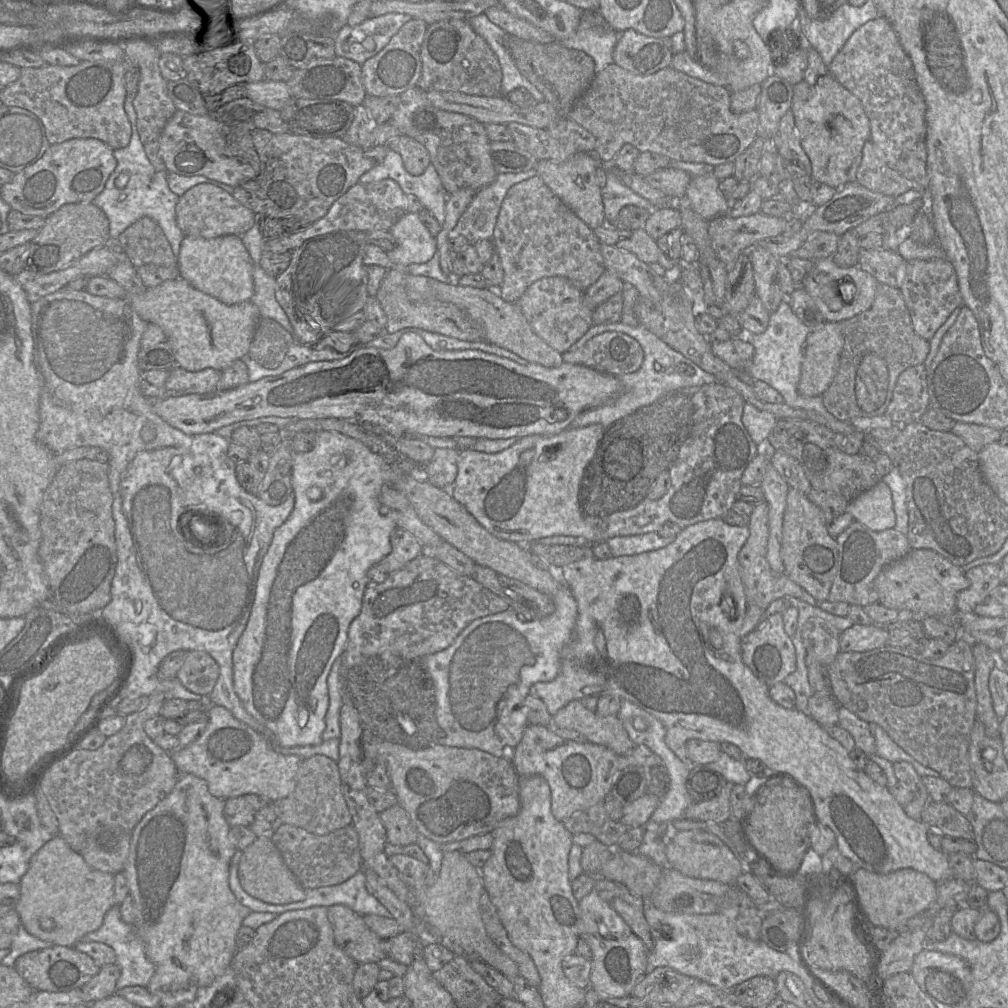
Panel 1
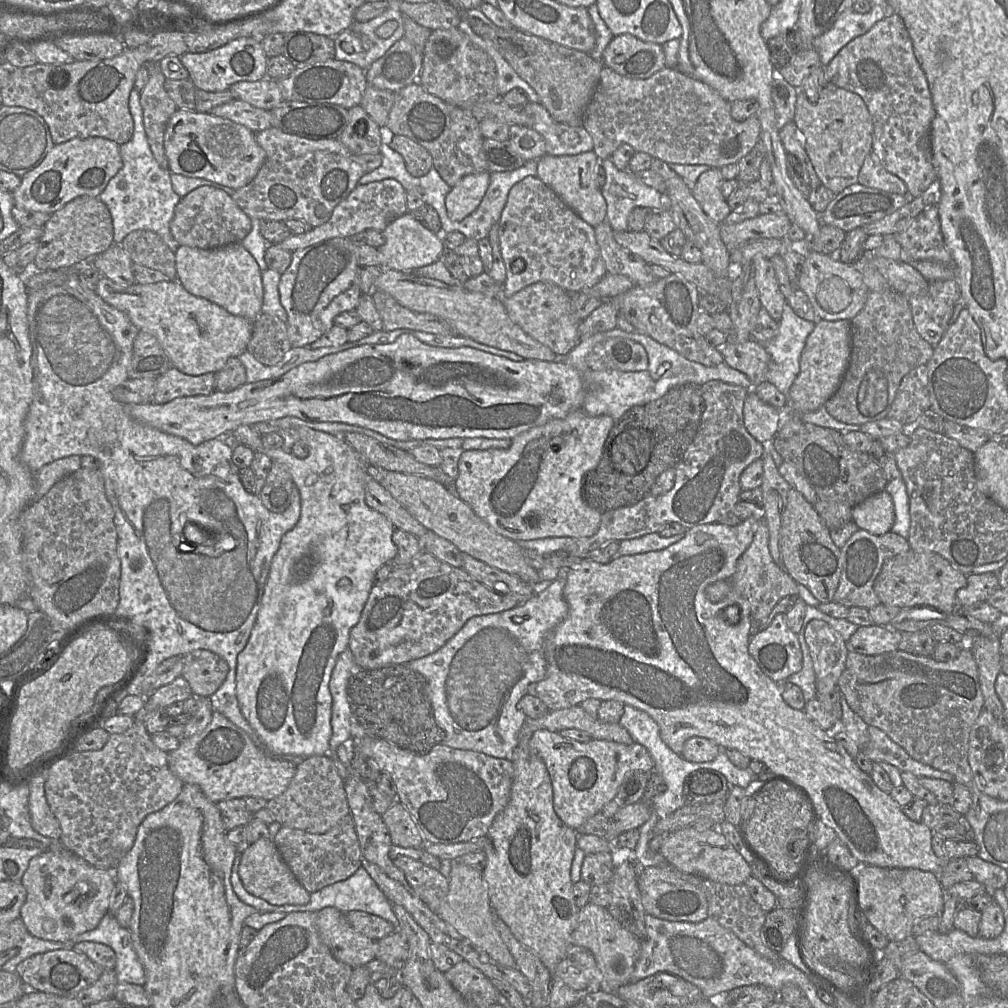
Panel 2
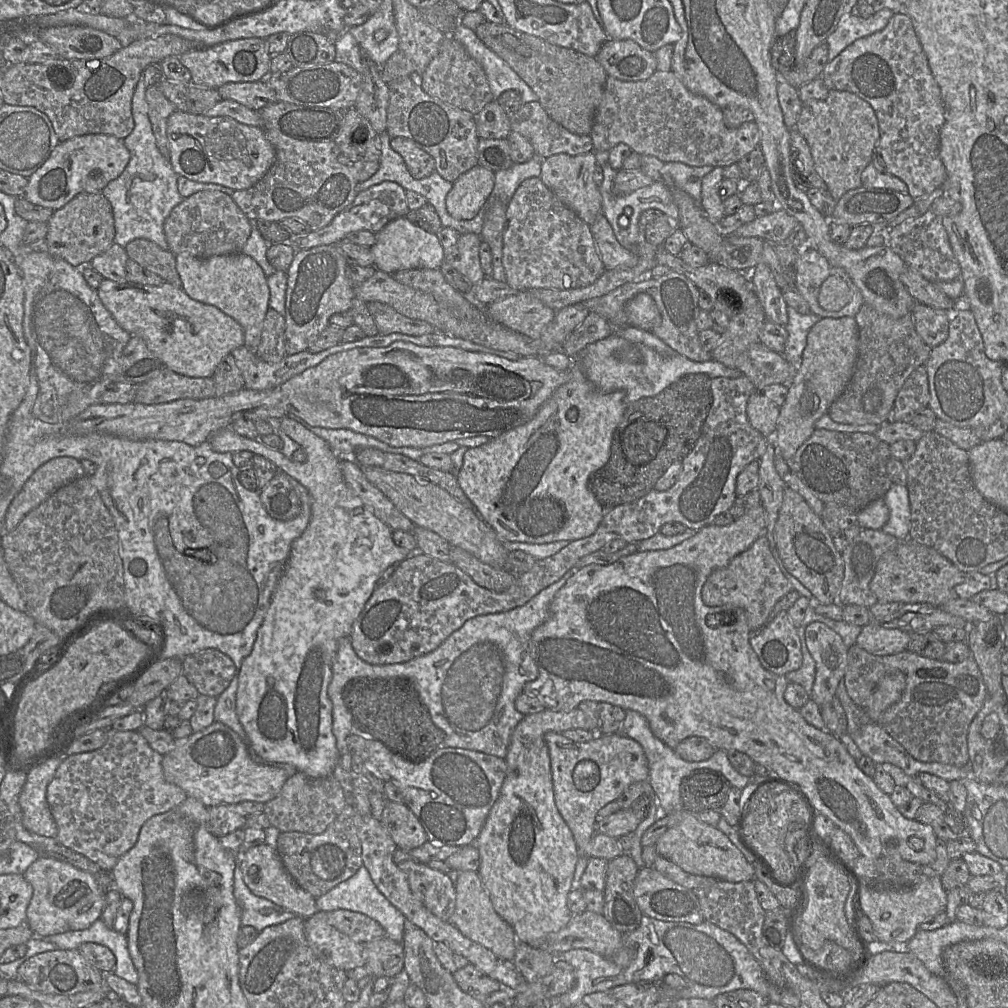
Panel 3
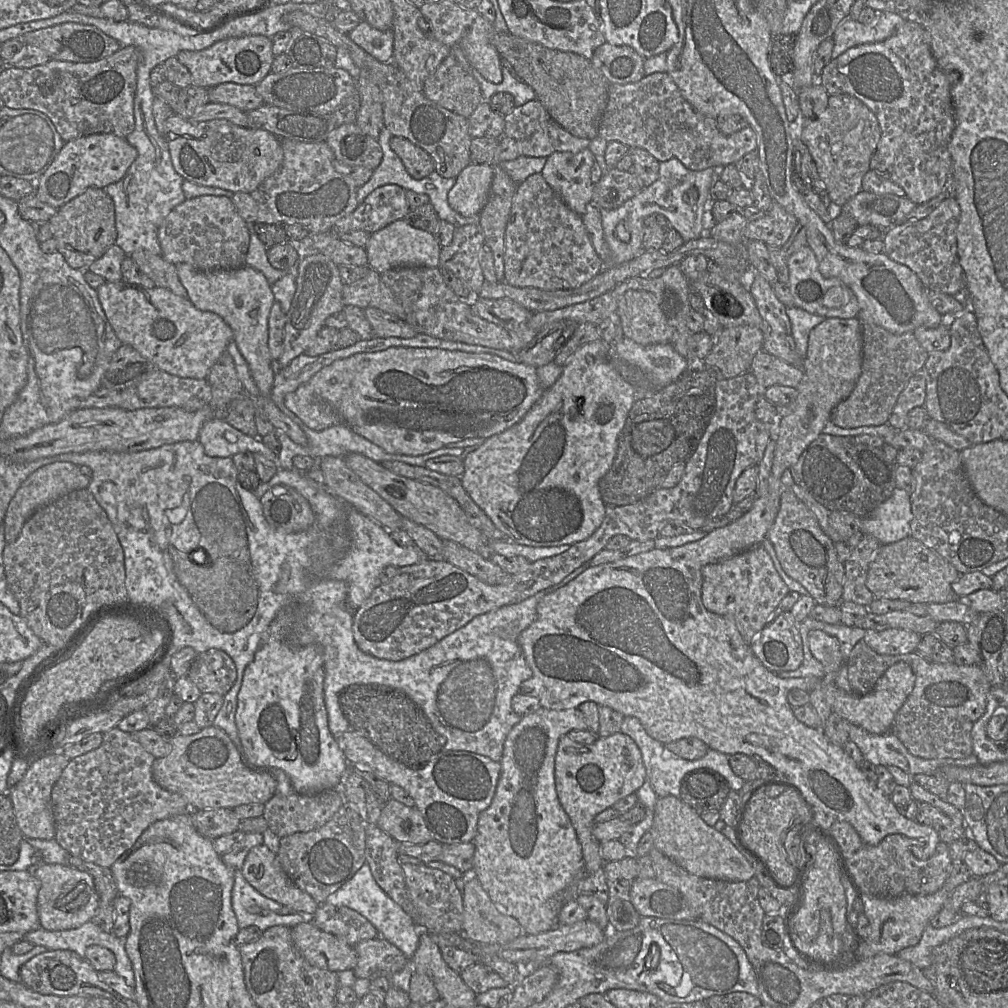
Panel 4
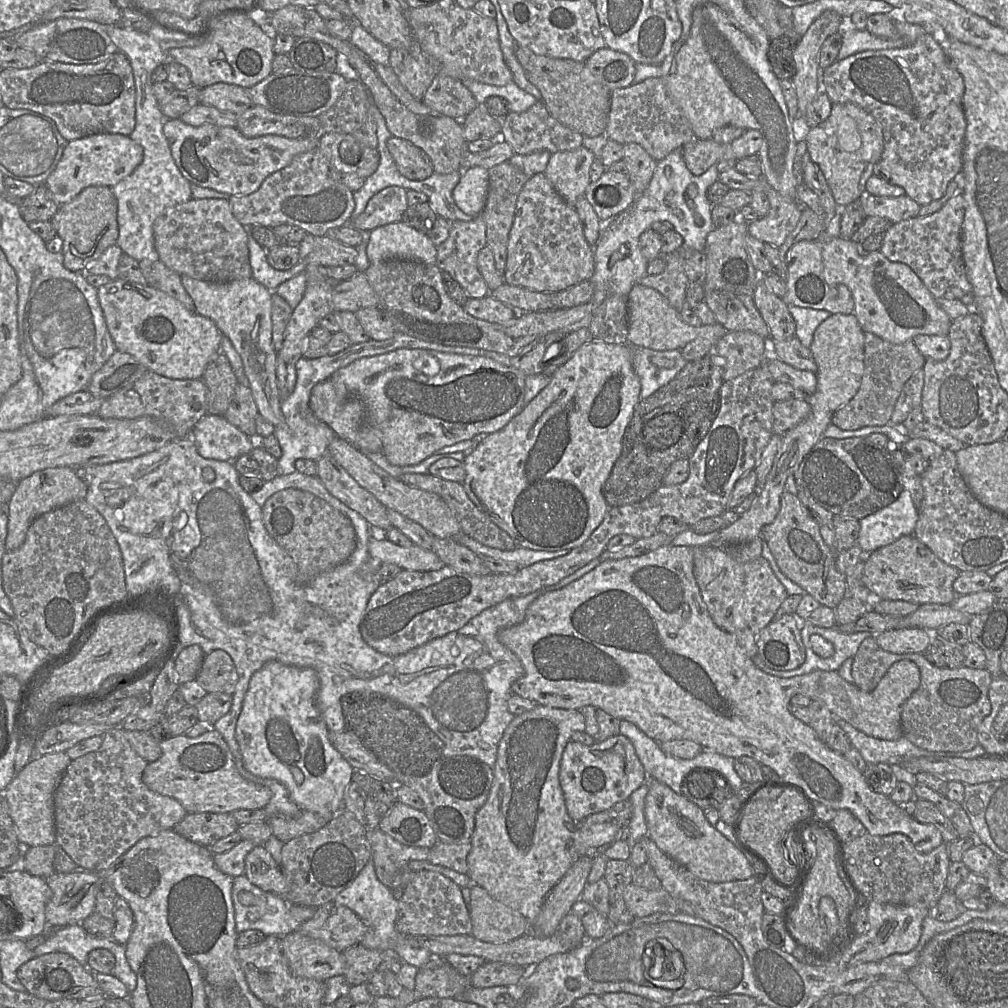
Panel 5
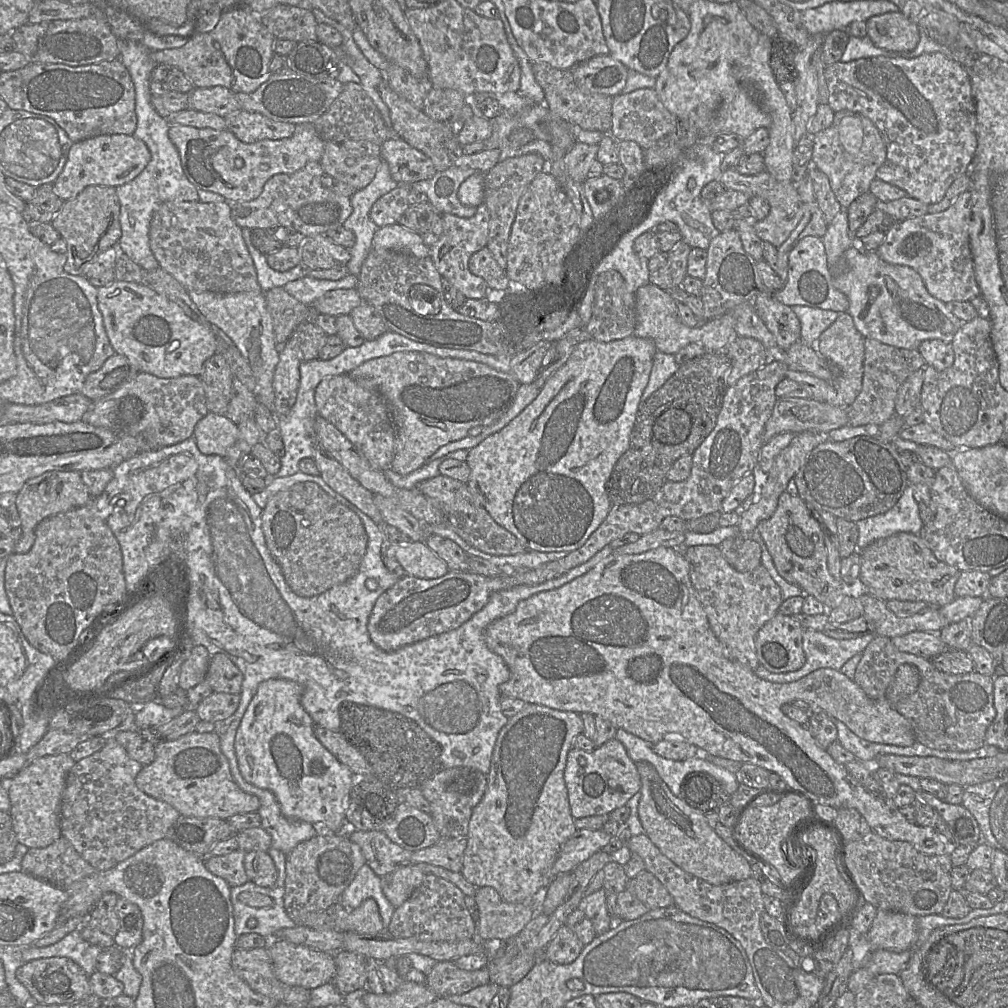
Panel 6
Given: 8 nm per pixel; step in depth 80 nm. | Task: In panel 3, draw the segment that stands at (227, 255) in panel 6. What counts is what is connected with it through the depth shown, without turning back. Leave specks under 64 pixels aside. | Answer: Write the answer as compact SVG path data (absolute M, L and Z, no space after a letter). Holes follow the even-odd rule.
M201 190L183 198L172 209L163 229L169 250L175 255L187 253L197 258L209 258L241 252L251 233L251 220L228 194Z

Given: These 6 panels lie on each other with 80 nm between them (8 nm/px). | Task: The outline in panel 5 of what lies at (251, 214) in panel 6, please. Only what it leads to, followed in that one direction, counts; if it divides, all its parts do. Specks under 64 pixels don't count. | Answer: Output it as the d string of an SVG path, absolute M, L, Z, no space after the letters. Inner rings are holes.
M318 147L299 154L288 166L265 178L255 192L230 196L231 211L243 226L260 225L273 228L277 225L288 224L303 229L310 236L327 235L337 228L346 226L355 208L353 192L341 181L330 177L330 170L328 161Z

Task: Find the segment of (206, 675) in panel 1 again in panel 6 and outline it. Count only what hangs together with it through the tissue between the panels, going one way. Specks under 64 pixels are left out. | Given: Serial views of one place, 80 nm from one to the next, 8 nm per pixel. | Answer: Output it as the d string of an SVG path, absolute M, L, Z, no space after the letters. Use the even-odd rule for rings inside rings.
M223 653L210 656L208 670L204 679L213 692L240 694L243 674Z

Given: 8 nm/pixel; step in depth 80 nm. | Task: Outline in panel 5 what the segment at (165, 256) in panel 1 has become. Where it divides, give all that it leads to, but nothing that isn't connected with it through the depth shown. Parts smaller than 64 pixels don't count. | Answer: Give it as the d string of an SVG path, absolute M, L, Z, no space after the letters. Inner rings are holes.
M160 260L138 261L147 284L177 299L187 310L196 312L194 302L181 282L181 276Z

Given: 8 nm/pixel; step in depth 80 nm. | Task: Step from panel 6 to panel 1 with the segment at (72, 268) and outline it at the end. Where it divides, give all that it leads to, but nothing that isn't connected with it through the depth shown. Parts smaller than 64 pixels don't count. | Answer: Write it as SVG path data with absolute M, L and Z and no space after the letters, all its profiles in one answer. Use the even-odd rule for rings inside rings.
M92 201L64 204L45 219L45 224L28 243L24 270L45 275L65 269L90 250L111 242L109 220L101 208Z

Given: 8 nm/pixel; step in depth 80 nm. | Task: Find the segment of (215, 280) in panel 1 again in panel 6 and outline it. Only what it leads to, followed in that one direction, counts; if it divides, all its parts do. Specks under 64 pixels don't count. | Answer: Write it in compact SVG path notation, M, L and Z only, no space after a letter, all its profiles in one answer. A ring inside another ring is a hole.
M188 291L192 302L208 320L233 341L251 367L256 380L255 396L260 404L274 410L274 372L279 361L278 345L275 340L273 320L266 305L265 292L219 293L212 291Z

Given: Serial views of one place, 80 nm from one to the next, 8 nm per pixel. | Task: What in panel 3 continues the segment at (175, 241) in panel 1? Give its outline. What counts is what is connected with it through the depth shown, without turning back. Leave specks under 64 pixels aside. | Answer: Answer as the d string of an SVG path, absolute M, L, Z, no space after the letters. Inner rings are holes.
M141 75L131 103L134 129L123 139L130 152L130 159L123 172L111 180L101 191L110 202L115 236L114 242L125 247L130 241L145 238L153 241L162 249L169 249L164 234L164 221L179 204L183 197L177 187L178 174L173 170L170 161L159 151L152 126L148 117L148 104L145 98L146 85Z

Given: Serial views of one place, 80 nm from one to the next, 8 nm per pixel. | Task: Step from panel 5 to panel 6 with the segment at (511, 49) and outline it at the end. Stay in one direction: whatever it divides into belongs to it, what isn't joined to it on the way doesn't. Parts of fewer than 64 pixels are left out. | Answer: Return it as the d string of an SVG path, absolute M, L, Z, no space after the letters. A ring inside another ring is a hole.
M499 12L499 19L504 24L508 43L511 46L513 53L521 68L519 92L523 96L528 97L537 103L544 103L543 89L537 83L532 71L533 62L531 62L531 60L528 58L524 50L517 44L517 41L512 34L506 16L501 15L501 13Z

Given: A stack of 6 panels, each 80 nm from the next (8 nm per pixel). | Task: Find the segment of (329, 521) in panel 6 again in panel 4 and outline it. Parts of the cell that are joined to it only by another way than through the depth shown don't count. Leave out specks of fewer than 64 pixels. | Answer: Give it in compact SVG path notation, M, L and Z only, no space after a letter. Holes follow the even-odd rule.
M275 485L259 500L269 525L282 533L303 532L314 523L310 503L290 486Z

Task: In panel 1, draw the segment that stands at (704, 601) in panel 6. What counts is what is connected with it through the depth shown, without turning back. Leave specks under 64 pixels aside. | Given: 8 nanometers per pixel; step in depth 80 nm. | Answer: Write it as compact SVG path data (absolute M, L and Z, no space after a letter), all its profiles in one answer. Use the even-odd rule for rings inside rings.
M763 501L757 504L749 516L749 538L738 555L740 576L747 598L748 606L758 606L763 610L779 598L800 599L803 589L795 584L785 573L774 572L767 561L769 539L768 504Z

